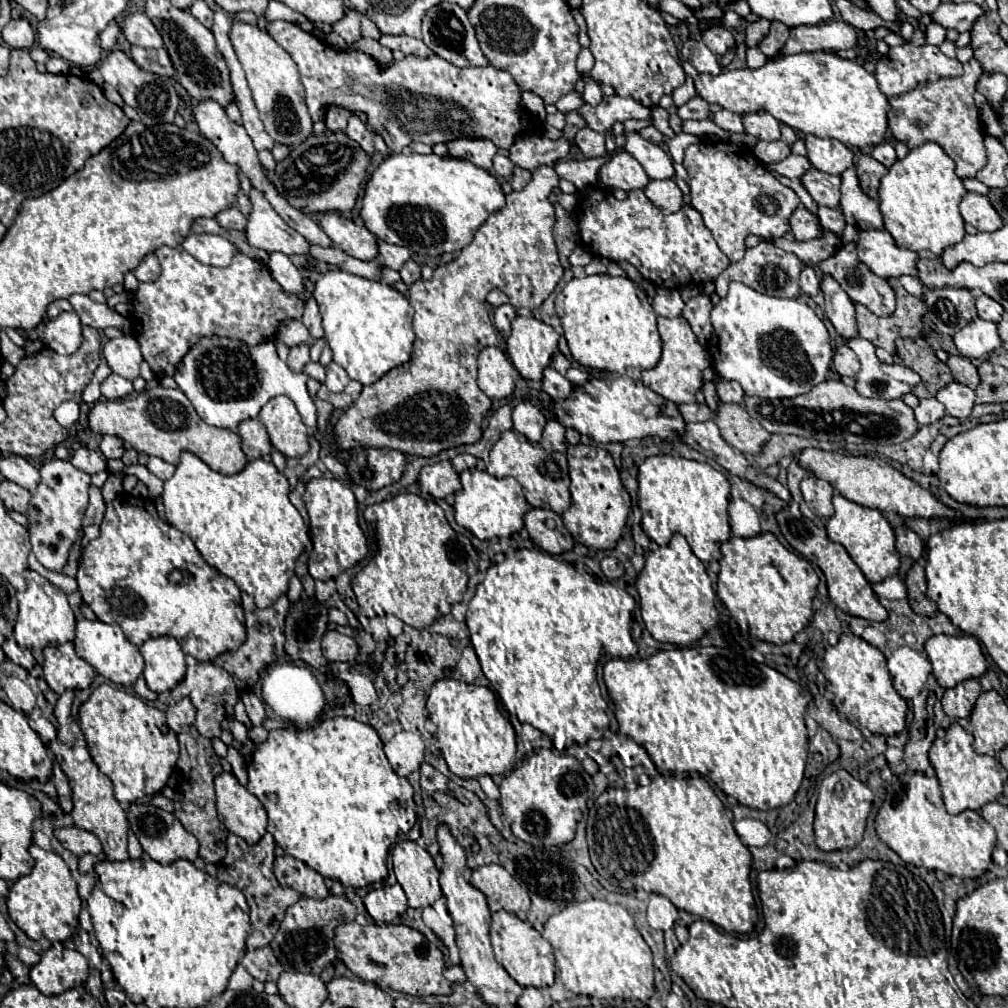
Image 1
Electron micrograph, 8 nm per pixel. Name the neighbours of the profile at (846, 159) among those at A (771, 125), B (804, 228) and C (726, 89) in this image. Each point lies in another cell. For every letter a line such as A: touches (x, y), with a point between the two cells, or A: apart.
A: apart
B: apart
C: touches (832, 138)

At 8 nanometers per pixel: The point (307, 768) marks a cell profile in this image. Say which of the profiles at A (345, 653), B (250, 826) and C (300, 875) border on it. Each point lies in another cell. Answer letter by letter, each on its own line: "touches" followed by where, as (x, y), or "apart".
A: apart
B: touches (261, 804)
C: touches (307, 865)

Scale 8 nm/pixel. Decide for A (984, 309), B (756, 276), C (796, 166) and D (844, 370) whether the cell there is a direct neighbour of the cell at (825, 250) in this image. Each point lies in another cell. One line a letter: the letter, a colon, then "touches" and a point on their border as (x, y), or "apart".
A: apart
B: touches (788, 251)
C: apart
D: apart

